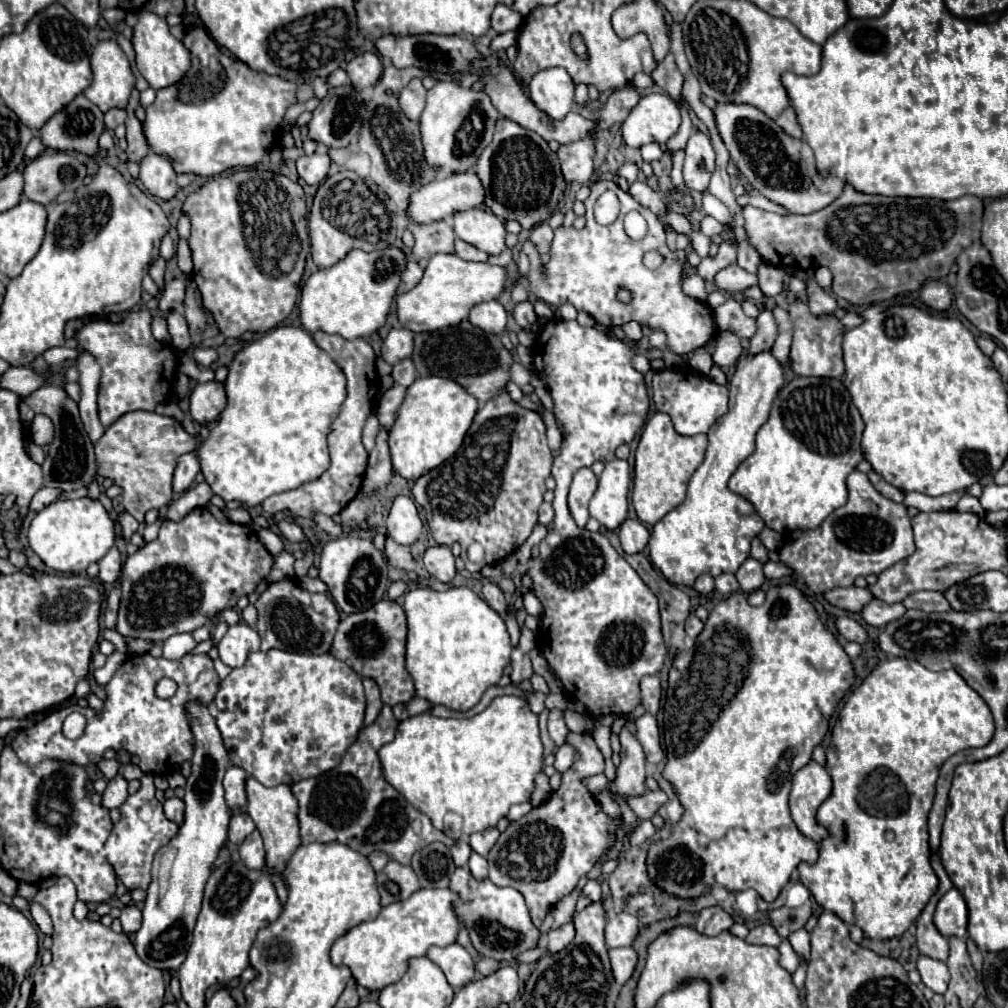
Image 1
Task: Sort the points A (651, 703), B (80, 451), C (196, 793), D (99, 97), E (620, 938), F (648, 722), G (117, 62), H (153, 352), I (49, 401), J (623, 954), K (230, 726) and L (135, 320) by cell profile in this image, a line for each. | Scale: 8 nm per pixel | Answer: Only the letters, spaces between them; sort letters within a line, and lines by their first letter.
A
B I
C
D G
E
F
H L
J
K

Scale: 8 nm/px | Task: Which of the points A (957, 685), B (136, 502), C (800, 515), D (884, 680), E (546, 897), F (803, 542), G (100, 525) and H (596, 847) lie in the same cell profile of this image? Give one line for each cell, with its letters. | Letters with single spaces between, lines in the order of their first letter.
A D
B
C
E H
F
G

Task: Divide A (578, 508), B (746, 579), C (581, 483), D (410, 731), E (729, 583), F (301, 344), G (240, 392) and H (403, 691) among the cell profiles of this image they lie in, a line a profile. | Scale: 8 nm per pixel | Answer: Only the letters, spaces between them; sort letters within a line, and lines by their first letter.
A C
B
D
E
F G
H

